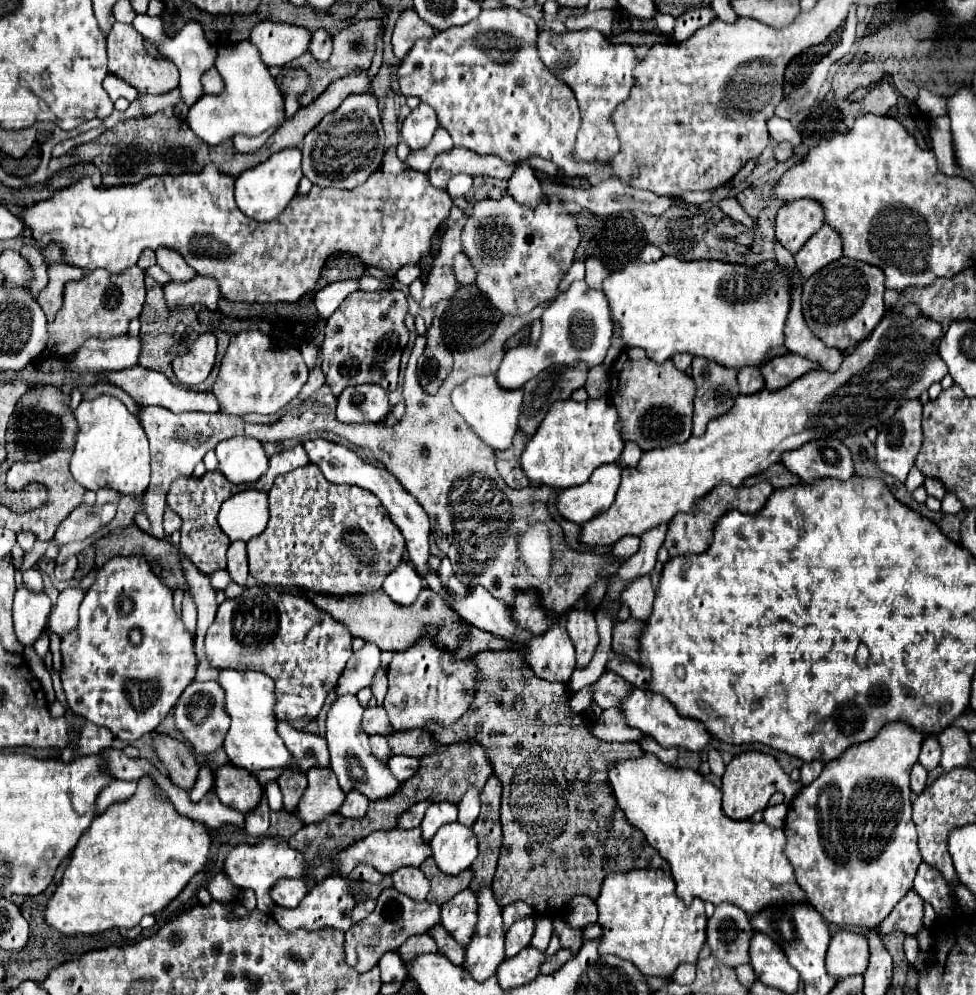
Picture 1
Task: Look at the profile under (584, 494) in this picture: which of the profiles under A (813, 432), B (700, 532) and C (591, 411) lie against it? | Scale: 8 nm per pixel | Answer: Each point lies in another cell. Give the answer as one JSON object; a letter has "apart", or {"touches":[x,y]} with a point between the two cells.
{"A":{"touches":[612,501]},"B":"apart","C":{"touches":[591,476]}}

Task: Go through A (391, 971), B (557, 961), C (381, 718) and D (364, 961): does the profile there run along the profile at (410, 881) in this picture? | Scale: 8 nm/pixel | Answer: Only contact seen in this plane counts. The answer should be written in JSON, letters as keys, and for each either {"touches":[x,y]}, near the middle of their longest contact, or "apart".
{"A":"apart","B":"apart","C":"apart","D":{"touches":[407,896]}}

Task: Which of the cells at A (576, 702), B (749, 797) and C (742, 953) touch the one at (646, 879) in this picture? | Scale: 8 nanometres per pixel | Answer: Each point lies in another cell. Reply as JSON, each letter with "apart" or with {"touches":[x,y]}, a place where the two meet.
{"A":"apart","B":"apart","C":{"touches":[705,928]}}

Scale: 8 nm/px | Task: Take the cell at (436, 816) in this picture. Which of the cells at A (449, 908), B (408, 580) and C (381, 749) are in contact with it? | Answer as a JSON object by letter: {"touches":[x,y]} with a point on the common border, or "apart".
{"A":"apart","B":"apart","C":"apart"}

